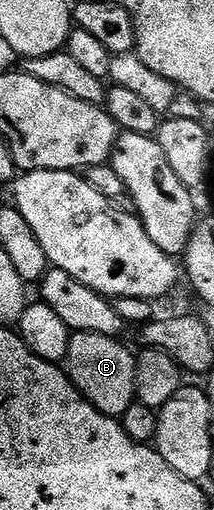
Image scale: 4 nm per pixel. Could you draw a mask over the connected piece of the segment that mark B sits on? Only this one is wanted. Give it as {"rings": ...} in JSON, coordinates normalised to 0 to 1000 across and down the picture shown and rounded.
{"rings":[[[467,653],[332,655],[318,692],[299,706],[299,725],[327,749],[364,761],[379,780],[411,784],[467,810],[561,818],[636,786],[645,757],[636,755],[631,690],[607,690],[579,675],[523,657]]]}

